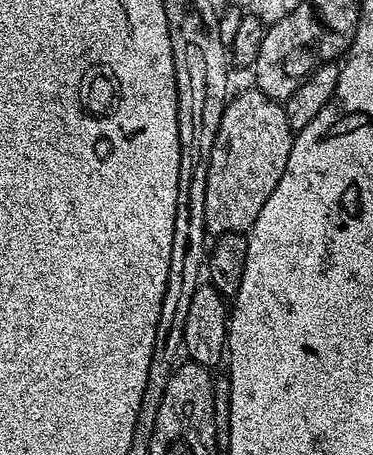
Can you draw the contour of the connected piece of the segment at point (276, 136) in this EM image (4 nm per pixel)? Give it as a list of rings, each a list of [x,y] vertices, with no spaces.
[[[256,89],[236,95],[237,92],[225,104],[207,171],[206,229],[213,237],[236,231],[245,233],[252,227],[267,197],[275,193],[283,169],[287,169],[295,134],[278,100]]]

